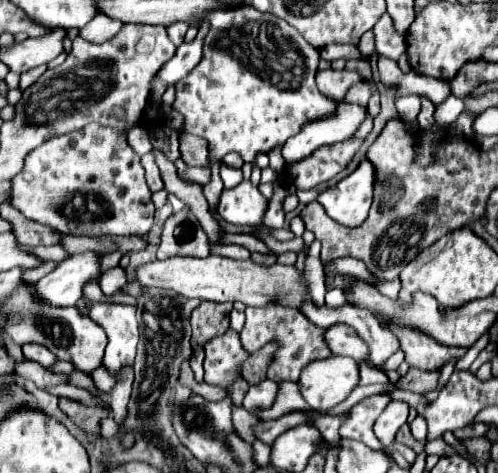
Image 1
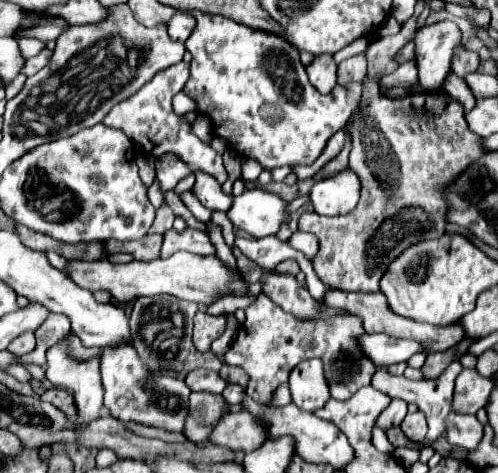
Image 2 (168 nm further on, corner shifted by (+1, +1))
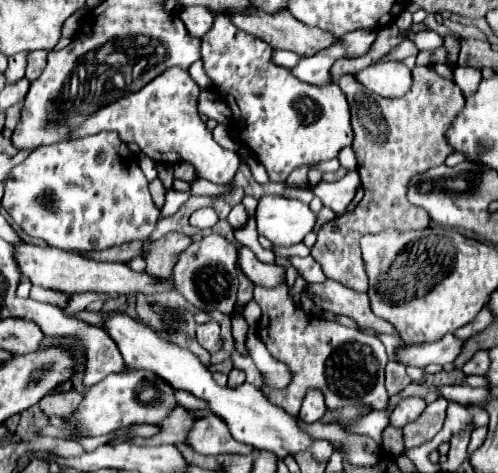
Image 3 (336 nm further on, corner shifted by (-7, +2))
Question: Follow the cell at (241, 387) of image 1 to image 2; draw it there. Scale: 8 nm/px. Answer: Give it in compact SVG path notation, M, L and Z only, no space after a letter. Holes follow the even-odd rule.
M194 369L188 377L186 383L192 391L208 391L208 393L222 393L226 389L226 381L210 371L210 369Z

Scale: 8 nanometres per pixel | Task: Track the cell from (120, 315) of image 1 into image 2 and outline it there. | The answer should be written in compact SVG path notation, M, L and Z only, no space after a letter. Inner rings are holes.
M126 341L102 347L102 385L104 405L120 421L136 421L148 427L184 433L186 417L190 413L190 387L182 379L174 377L150 377L146 365L138 359L134 347Z

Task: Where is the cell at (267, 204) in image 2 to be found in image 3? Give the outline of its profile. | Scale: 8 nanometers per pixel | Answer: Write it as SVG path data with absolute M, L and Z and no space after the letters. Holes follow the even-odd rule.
M264 196L256 208L258 234L266 236L274 246L294 246L312 232L316 214L300 200L282 196Z

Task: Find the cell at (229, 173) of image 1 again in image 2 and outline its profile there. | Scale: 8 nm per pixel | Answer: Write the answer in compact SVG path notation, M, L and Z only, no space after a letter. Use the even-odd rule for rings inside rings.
M184 61L170 65L168 69L162 69L160 73L156 73L156 77L152 77L152 81L148 81L148 85L144 85L144 89L140 89L140 93L134 93L132 97L128 97L128 101L122 101L120 105L112 107L112 111L104 117L104 125L122 129L134 143L140 143L150 157L176 153L190 165L190 169L202 169L214 175L220 183L224 183L228 179L228 173L222 163L222 155L218 155L210 145L202 143L190 131L190 123L178 117L170 103L172 97L184 87L188 75L190 75L190 67Z

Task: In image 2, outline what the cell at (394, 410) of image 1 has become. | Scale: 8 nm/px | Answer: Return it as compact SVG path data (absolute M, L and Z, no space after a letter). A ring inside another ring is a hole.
M392 399L392 403L378 415L376 427L380 427L380 429L386 431L386 429L390 429L394 425L400 425L402 419L404 419L404 415L406 415L406 401Z

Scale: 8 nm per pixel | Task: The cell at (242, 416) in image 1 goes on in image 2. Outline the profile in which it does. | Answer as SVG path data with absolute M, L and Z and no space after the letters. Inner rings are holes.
M192 392L190 413L186 419L184 435L192 441L206 441L216 426L218 419L228 411L229 405L220 395L208 392Z

